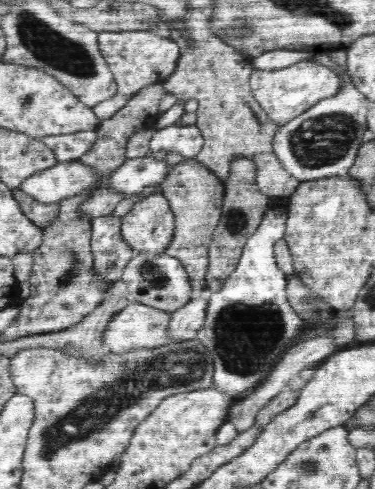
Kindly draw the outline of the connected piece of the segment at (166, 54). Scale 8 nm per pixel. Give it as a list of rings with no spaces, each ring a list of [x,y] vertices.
[[[102,31],[98,33],[98,45],[101,56],[108,63],[117,82],[117,93],[111,99],[98,103],[93,112],[99,120],[110,119],[119,109],[141,91],[153,83],[164,83],[175,71],[181,53],[179,45],[169,38],[153,35],[152,31]]]

